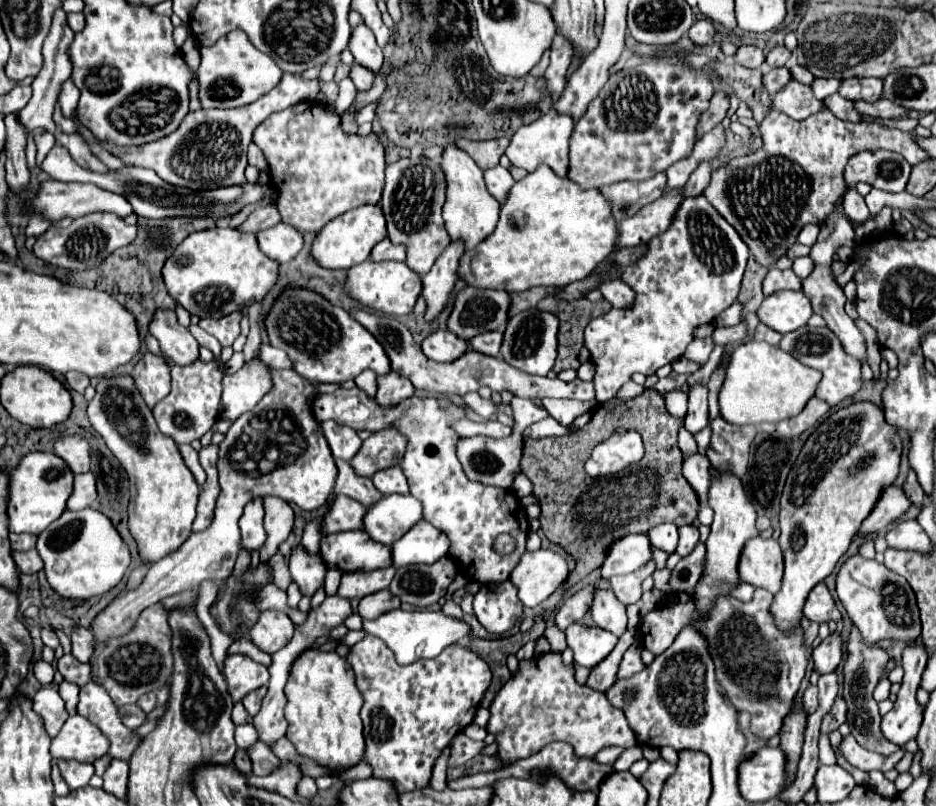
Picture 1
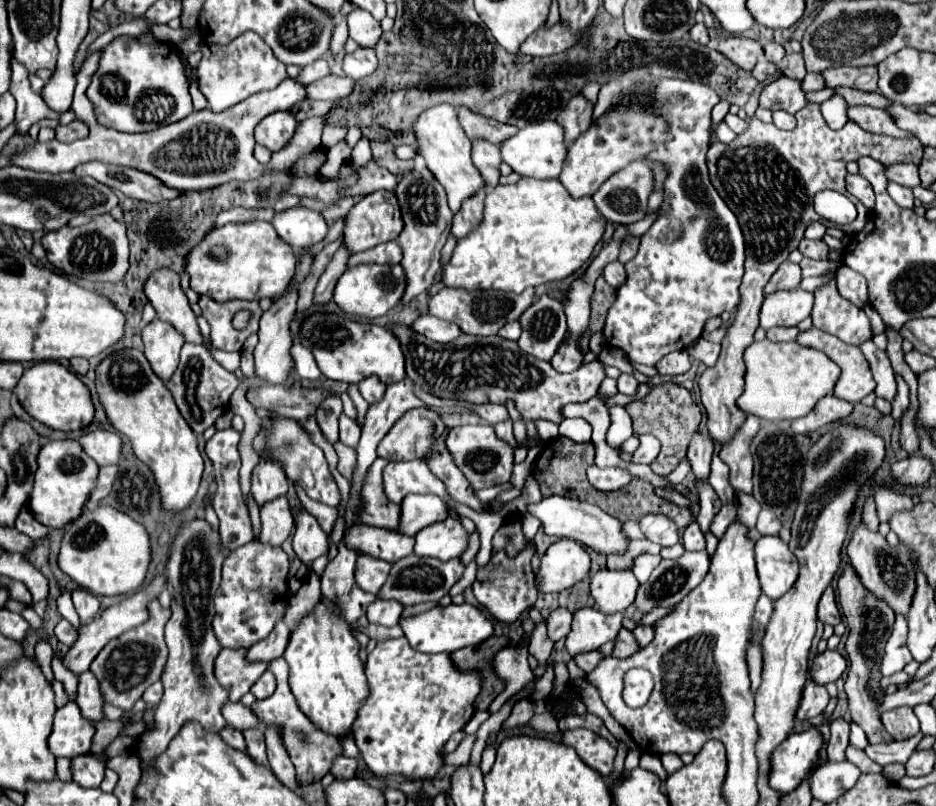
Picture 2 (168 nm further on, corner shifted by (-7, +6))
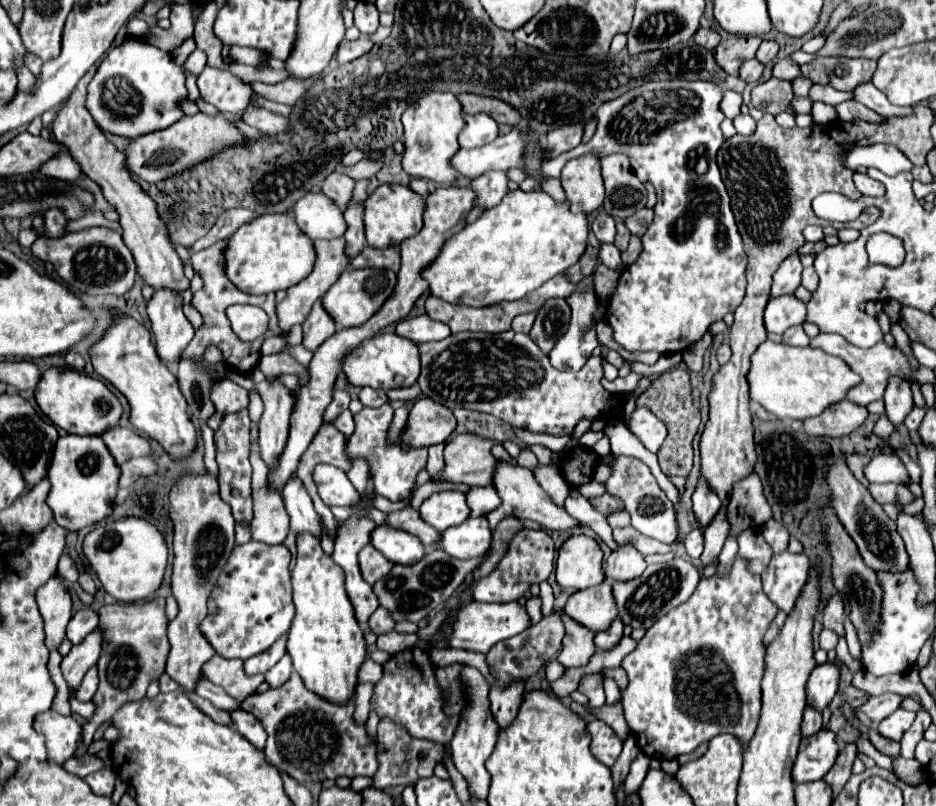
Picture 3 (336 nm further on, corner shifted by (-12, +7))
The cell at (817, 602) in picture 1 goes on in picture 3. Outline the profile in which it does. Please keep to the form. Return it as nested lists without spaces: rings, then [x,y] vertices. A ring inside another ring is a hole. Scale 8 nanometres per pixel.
[[[833,594],[827,604],[825,604],[825,610],[823,610],[823,626],[825,628],[831,628],[835,630],[839,636],[845,634],[845,628],[843,628],[843,600],[839,594]]]

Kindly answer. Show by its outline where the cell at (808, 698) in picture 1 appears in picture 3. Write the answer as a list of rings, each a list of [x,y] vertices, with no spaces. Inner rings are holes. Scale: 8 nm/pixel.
[[[805,708],[803,712],[803,724],[801,724],[801,732],[803,736],[811,736],[815,732],[819,732],[823,726],[823,712],[817,712],[817,708]]]

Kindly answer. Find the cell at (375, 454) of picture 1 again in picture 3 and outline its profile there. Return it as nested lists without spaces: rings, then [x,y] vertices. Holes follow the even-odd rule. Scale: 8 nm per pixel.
[[[419,398],[409,410],[401,444],[405,444],[405,448],[429,448],[443,444],[453,434],[455,426],[457,420],[449,408],[429,398]]]

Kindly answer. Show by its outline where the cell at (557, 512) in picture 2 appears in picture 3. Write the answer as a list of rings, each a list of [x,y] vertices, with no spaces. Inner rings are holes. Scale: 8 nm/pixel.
[[[499,460],[499,466],[497,466],[497,470],[495,470],[493,482],[495,482],[497,494],[501,496],[503,504],[501,504],[499,508],[495,508],[493,512],[487,514],[487,520],[489,520],[489,526],[491,526],[491,534],[495,532],[497,524],[499,524],[505,516],[517,516],[517,518],[521,518],[521,520],[529,518],[529,520],[539,522],[543,528],[553,530],[553,532],[557,532],[557,530],[573,530],[573,528],[581,526],[579,520],[575,520],[575,518],[571,518],[571,516],[567,514],[565,506],[557,506],[557,504],[551,500],[551,496],[537,484],[537,480],[533,478],[533,474],[531,474],[529,468],[511,466],[511,464],[505,464],[505,462]]]

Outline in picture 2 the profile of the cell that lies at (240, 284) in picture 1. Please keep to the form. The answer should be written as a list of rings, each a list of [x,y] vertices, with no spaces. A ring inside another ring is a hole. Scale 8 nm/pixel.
[[[228,223],[220,229],[212,229],[186,259],[186,271],[190,273],[190,287],[198,295],[208,295],[214,301],[228,299],[262,299],[280,297],[290,279],[294,277],[296,257],[292,247],[280,239],[272,223]]]

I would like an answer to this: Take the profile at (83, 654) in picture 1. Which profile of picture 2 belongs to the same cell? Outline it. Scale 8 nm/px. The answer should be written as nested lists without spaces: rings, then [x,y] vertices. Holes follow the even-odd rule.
[[[78,587],[72,591],[72,599],[74,599],[74,607],[82,619],[82,623],[88,623],[94,619],[94,615],[98,613],[100,609],[100,601],[96,595],[92,595],[90,591]]]

